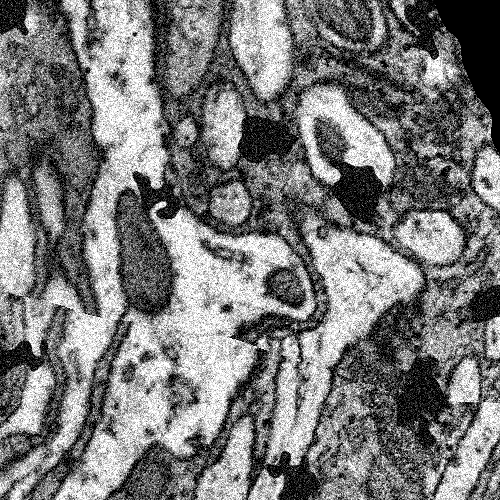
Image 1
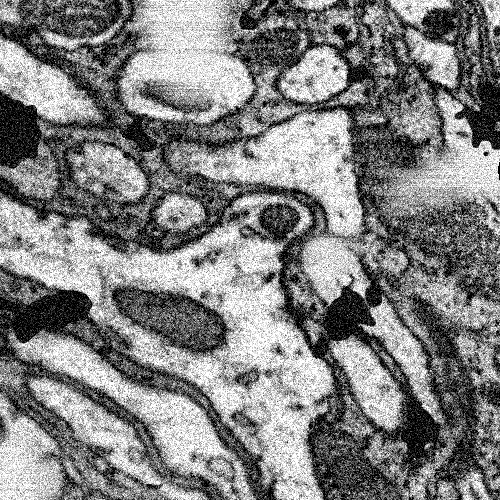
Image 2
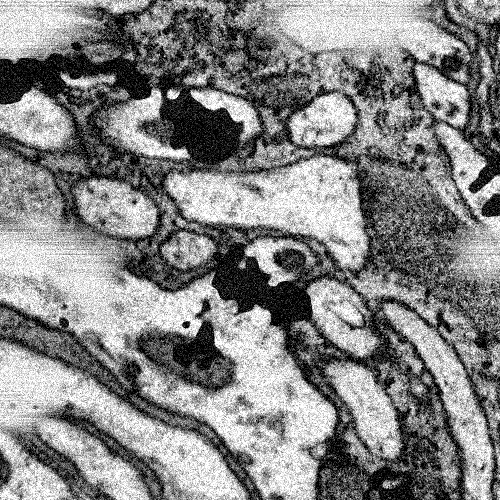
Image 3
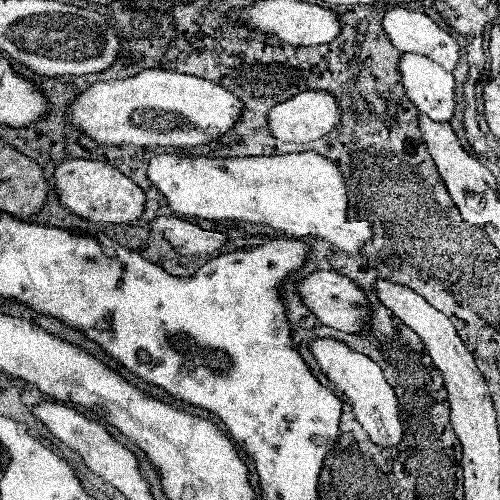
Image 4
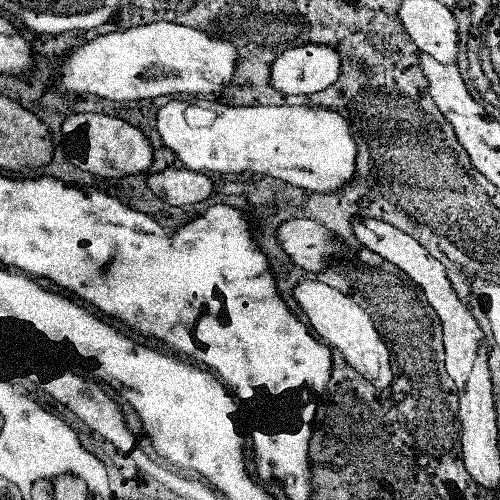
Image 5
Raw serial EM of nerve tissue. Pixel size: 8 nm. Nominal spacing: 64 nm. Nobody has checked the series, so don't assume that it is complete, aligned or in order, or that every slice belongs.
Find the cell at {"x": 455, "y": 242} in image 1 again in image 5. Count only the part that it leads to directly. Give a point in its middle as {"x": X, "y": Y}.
{"x": 304, "y": 71}

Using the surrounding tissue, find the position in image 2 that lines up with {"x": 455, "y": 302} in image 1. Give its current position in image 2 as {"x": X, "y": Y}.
{"x": 394, "y": 89}

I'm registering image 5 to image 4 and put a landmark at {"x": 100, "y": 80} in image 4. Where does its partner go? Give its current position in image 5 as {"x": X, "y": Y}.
{"x": 111, "y": 35}

